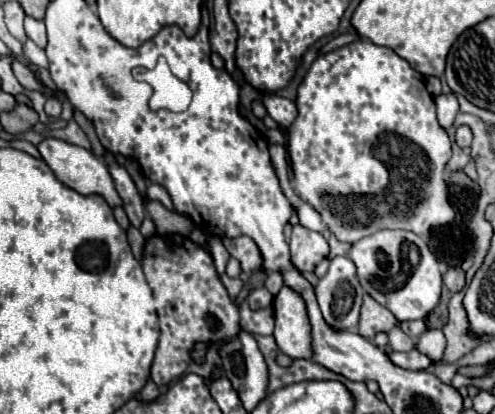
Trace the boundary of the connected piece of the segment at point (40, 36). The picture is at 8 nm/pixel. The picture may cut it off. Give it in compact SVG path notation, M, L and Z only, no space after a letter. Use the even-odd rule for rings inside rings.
M25 16L23 22L25 22L25 32L27 32L27 36L29 36L35 44L39 44L39 46L43 48L43 44L47 44L43 20L35 20L35 18L31 18L31 16Z

